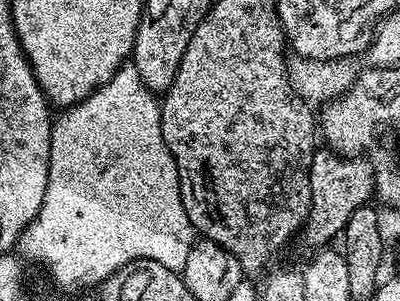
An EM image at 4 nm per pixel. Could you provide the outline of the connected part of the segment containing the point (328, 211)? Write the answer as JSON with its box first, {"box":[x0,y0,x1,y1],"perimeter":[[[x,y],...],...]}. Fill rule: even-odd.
{"box":[297,150,375,254],"perimeter":[[[330,150],[316,151],[309,170],[309,190],[311,205],[307,220],[297,236],[297,244],[307,254],[330,245],[331,239],[338,237],[343,231],[345,222],[353,215],[353,210],[364,207],[367,199],[372,199],[375,188],[375,175],[368,160],[357,156],[340,156]]]}

